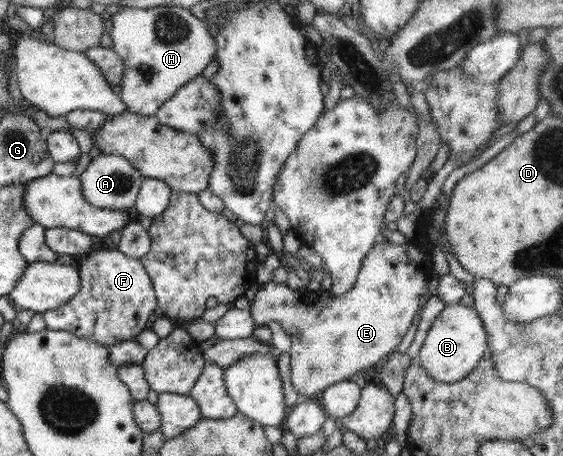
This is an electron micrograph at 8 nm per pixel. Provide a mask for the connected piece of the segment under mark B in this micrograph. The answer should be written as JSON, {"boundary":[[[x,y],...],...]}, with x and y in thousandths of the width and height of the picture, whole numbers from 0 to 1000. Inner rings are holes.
{"boundary":[[[810,664],[792,669],[778,697],[767,706],[746,763],[746,785],[741,794],[767,829],[787,840],[806,840],[828,829],[856,783],[869,774],[867,726],[851,686],[840,671]]]}

